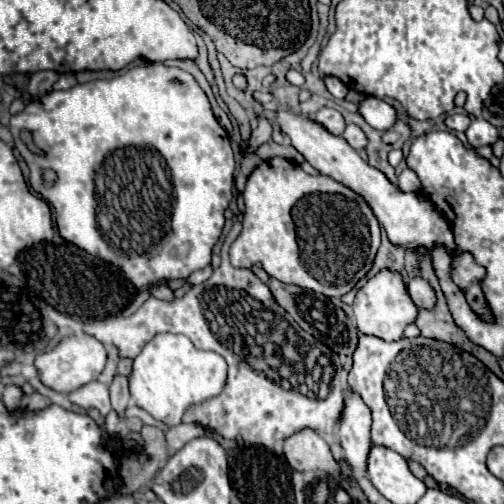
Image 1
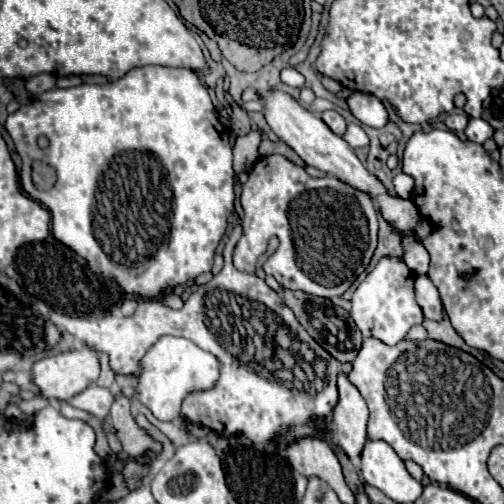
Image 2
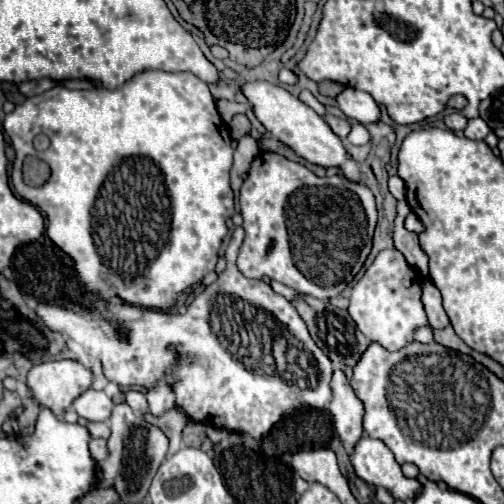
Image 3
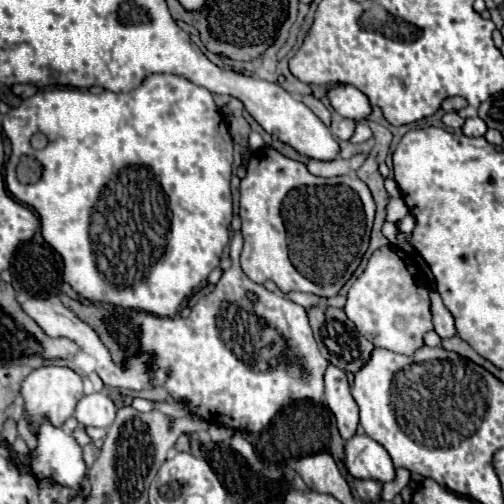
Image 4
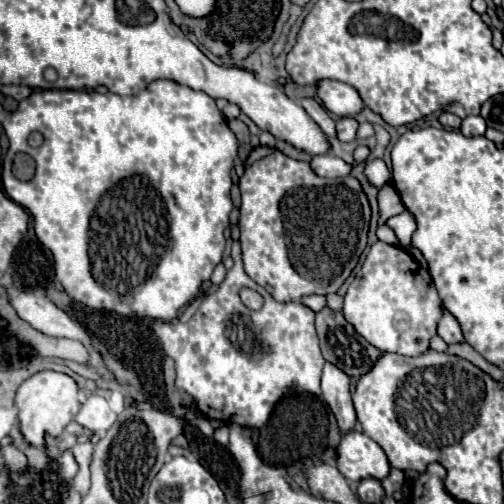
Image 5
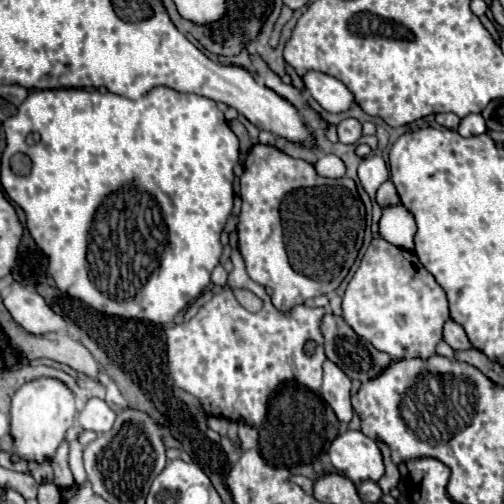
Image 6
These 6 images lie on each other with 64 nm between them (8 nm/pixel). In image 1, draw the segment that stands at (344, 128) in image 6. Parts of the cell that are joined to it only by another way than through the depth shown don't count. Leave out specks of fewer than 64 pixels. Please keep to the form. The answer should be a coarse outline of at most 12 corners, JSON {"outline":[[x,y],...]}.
{"outline":[[322,108],[316,116],[328,132],[342,136],[346,124],[338,110]]}

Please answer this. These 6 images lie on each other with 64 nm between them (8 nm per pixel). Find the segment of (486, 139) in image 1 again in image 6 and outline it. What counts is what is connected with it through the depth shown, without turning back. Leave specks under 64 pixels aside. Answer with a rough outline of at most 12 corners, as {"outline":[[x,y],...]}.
{"outline":[[468,114],[458,126],[460,136],[486,132],[480,114]]}

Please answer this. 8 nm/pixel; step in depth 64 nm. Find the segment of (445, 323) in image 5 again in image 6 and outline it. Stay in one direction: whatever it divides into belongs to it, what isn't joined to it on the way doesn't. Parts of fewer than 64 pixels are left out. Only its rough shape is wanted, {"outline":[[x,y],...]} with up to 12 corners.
{"outline":[[454,320],[444,324],[444,340],[454,350],[472,348],[464,328]]}

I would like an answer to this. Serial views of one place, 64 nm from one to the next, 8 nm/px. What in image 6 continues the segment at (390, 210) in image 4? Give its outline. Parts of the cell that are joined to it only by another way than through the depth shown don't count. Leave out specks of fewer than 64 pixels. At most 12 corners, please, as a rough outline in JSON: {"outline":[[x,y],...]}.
{"outline":[[384,182],[376,192],[380,206],[400,204],[392,182]]}

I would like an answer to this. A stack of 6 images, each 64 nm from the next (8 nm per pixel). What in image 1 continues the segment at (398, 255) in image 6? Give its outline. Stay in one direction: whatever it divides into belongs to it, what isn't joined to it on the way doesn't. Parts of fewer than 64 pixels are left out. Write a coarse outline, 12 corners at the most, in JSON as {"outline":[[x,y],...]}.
{"outline":[[382,268],[354,298],[362,334],[396,342],[418,316],[398,270]]}

